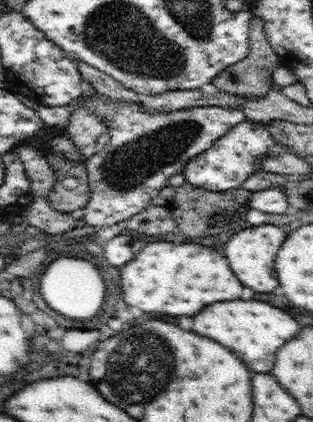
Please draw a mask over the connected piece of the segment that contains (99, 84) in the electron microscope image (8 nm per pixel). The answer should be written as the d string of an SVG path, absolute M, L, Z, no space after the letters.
M79 60L77 62L81 76L91 84L97 93L104 94L115 100L125 100L126 102L137 104L141 95L137 91L127 88L124 84L119 83L118 80L98 68L89 66Z

